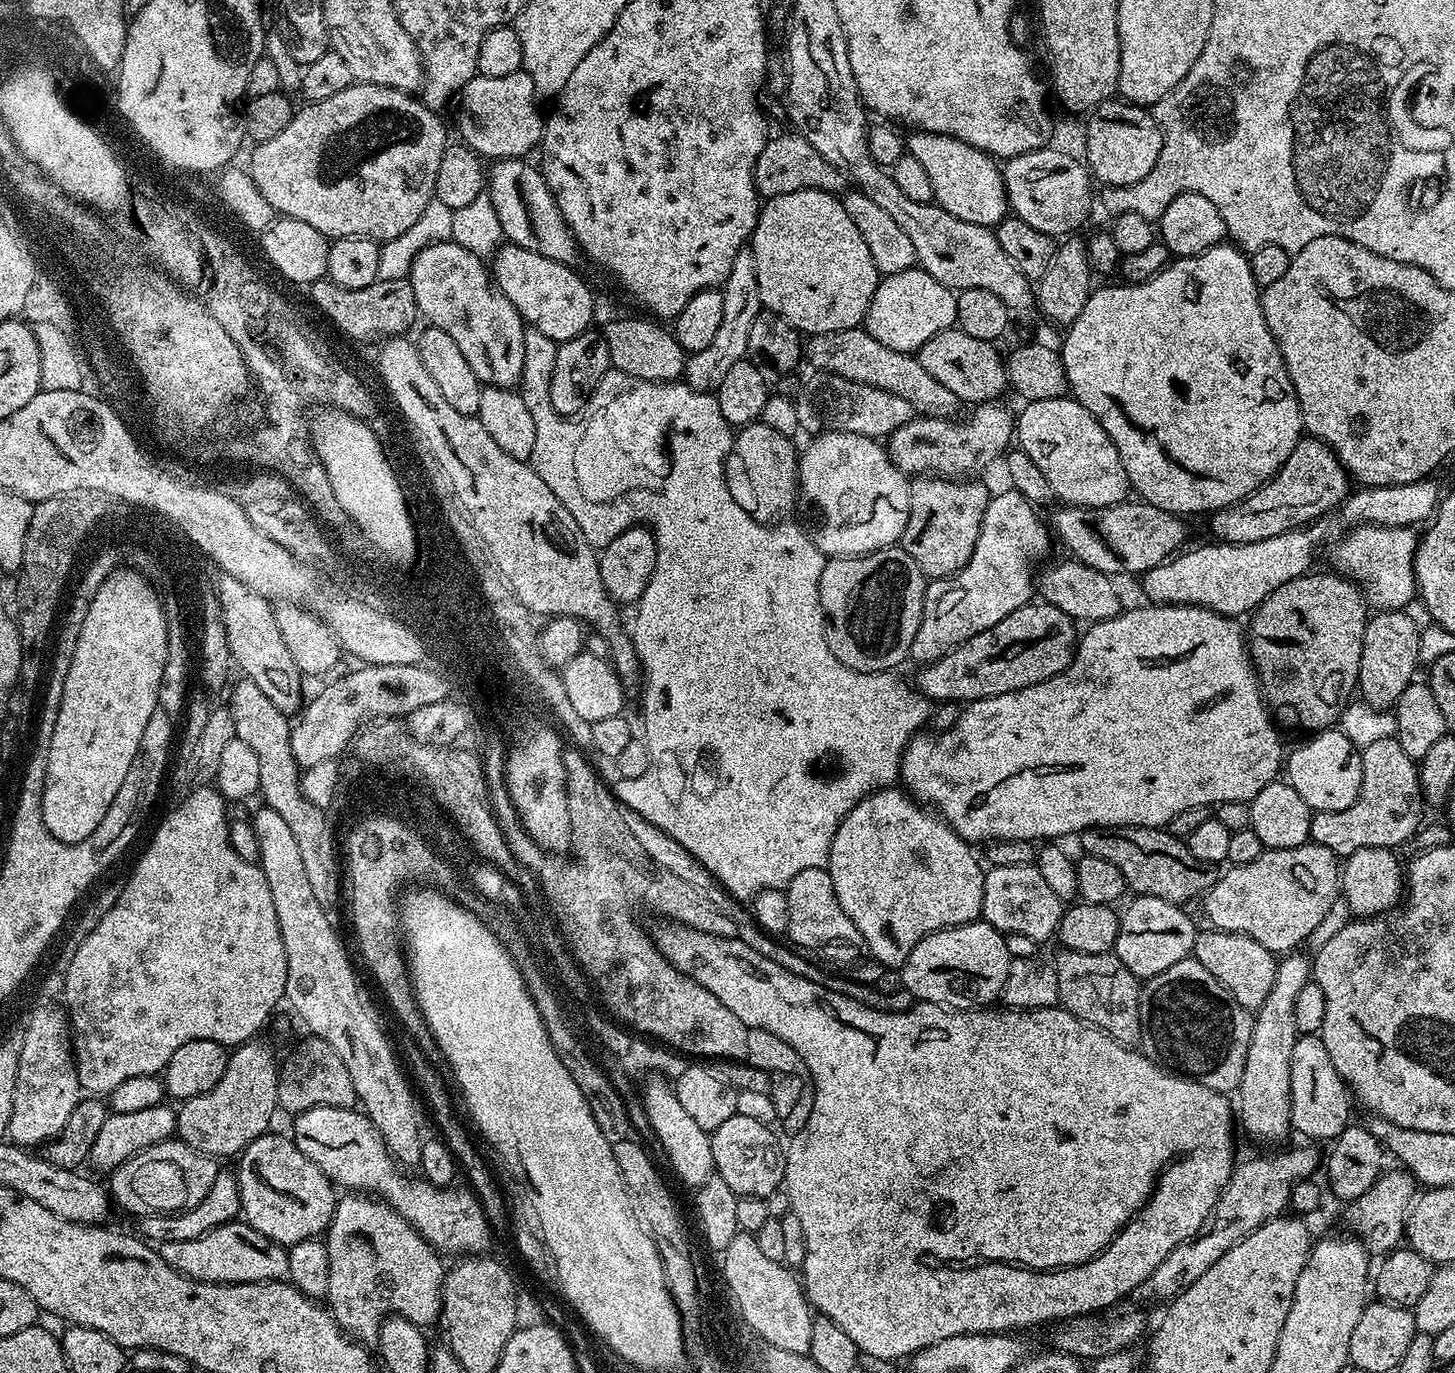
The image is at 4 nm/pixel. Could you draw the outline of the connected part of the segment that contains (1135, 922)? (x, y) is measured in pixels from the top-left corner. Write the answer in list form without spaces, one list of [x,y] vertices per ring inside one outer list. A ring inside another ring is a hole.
[[[1137,895],[1119,913],[1120,929],[1114,955],[1137,978],[1147,978],[1170,970],[1174,962],[1182,962],[1193,955],[1198,925],[1184,913],[1178,904],[1171,904],[1157,896]]]

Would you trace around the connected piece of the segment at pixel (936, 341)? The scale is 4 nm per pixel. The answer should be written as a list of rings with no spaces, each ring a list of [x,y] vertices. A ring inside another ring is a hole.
[[[953,326],[934,334],[930,342],[922,345],[918,359],[922,362],[922,370],[934,374],[934,378],[938,378],[938,382],[947,386],[965,405],[975,406],[999,401],[1008,388],[1006,360],[996,347],[991,340],[970,338],[970,334]]]

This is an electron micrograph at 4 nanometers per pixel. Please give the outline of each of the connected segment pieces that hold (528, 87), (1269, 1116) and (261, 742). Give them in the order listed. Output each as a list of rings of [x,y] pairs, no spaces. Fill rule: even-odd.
[[[523,70],[514,74],[506,74],[502,78],[490,78],[489,76],[476,75],[473,80],[466,82],[466,86],[458,94],[460,100],[460,136],[459,139],[467,144],[473,152],[481,157],[495,158],[496,160],[515,160],[527,157],[528,151],[535,149],[544,136],[545,117],[540,116],[536,109],[538,97],[534,78]]]
[[[1288,954],[1277,963],[1274,986],[1266,994],[1266,1002],[1255,1009],[1250,1034],[1250,1046],[1246,1050],[1246,1066],[1242,1070],[1242,1082],[1238,1089],[1238,1124],[1256,1140],[1264,1144],[1276,1144],[1292,1128],[1290,1106],[1290,1054],[1298,1035],[1294,1022],[1294,1002],[1302,986],[1312,980],[1312,961],[1306,955]]]
[[[251,682],[244,683],[245,685],[239,684],[235,685],[235,688],[237,687],[236,693],[233,694],[232,702],[230,702],[232,717],[236,722],[235,739],[246,742],[246,746],[250,746],[254,750],[260,763],[259,795],[264,795],[263,803],[267,807],[282,814],[282,818],[286,818],[286,826],[290,826],[290,830],[298,842],[298,850],[302,854],[302,866],[306,866],[306,878],[310,878],[310,890],[314,890],[314,898],[318,898],[318,902],[324,909],[332,910],[332,907],[340,900],[340,876],[336,873],[336,848],[332,845],[332,832],[328,829],[328,816],[317,809],[309,797],[306,798],[300,793],[302,772],[291,752],[289,717],[282,710],[278,710],[278,706],[274,706],[274,702],[270,702],[270,698],[266,698],[266,694],[262,694],[262,690],[258,690],[256,684]]]

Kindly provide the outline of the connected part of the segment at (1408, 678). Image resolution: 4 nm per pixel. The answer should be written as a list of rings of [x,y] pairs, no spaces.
[[[1404,610],[1395,612],[1377,611],[1369,619],[1366,634],[1362,634],[1362,662],[1358,692],[1363,703],[1381,710],[1395,709],[1398,698],[1406,686],[1413,683],[1416,667],[1421,667],[1420,633],[1421,625],[1416,625]]]

